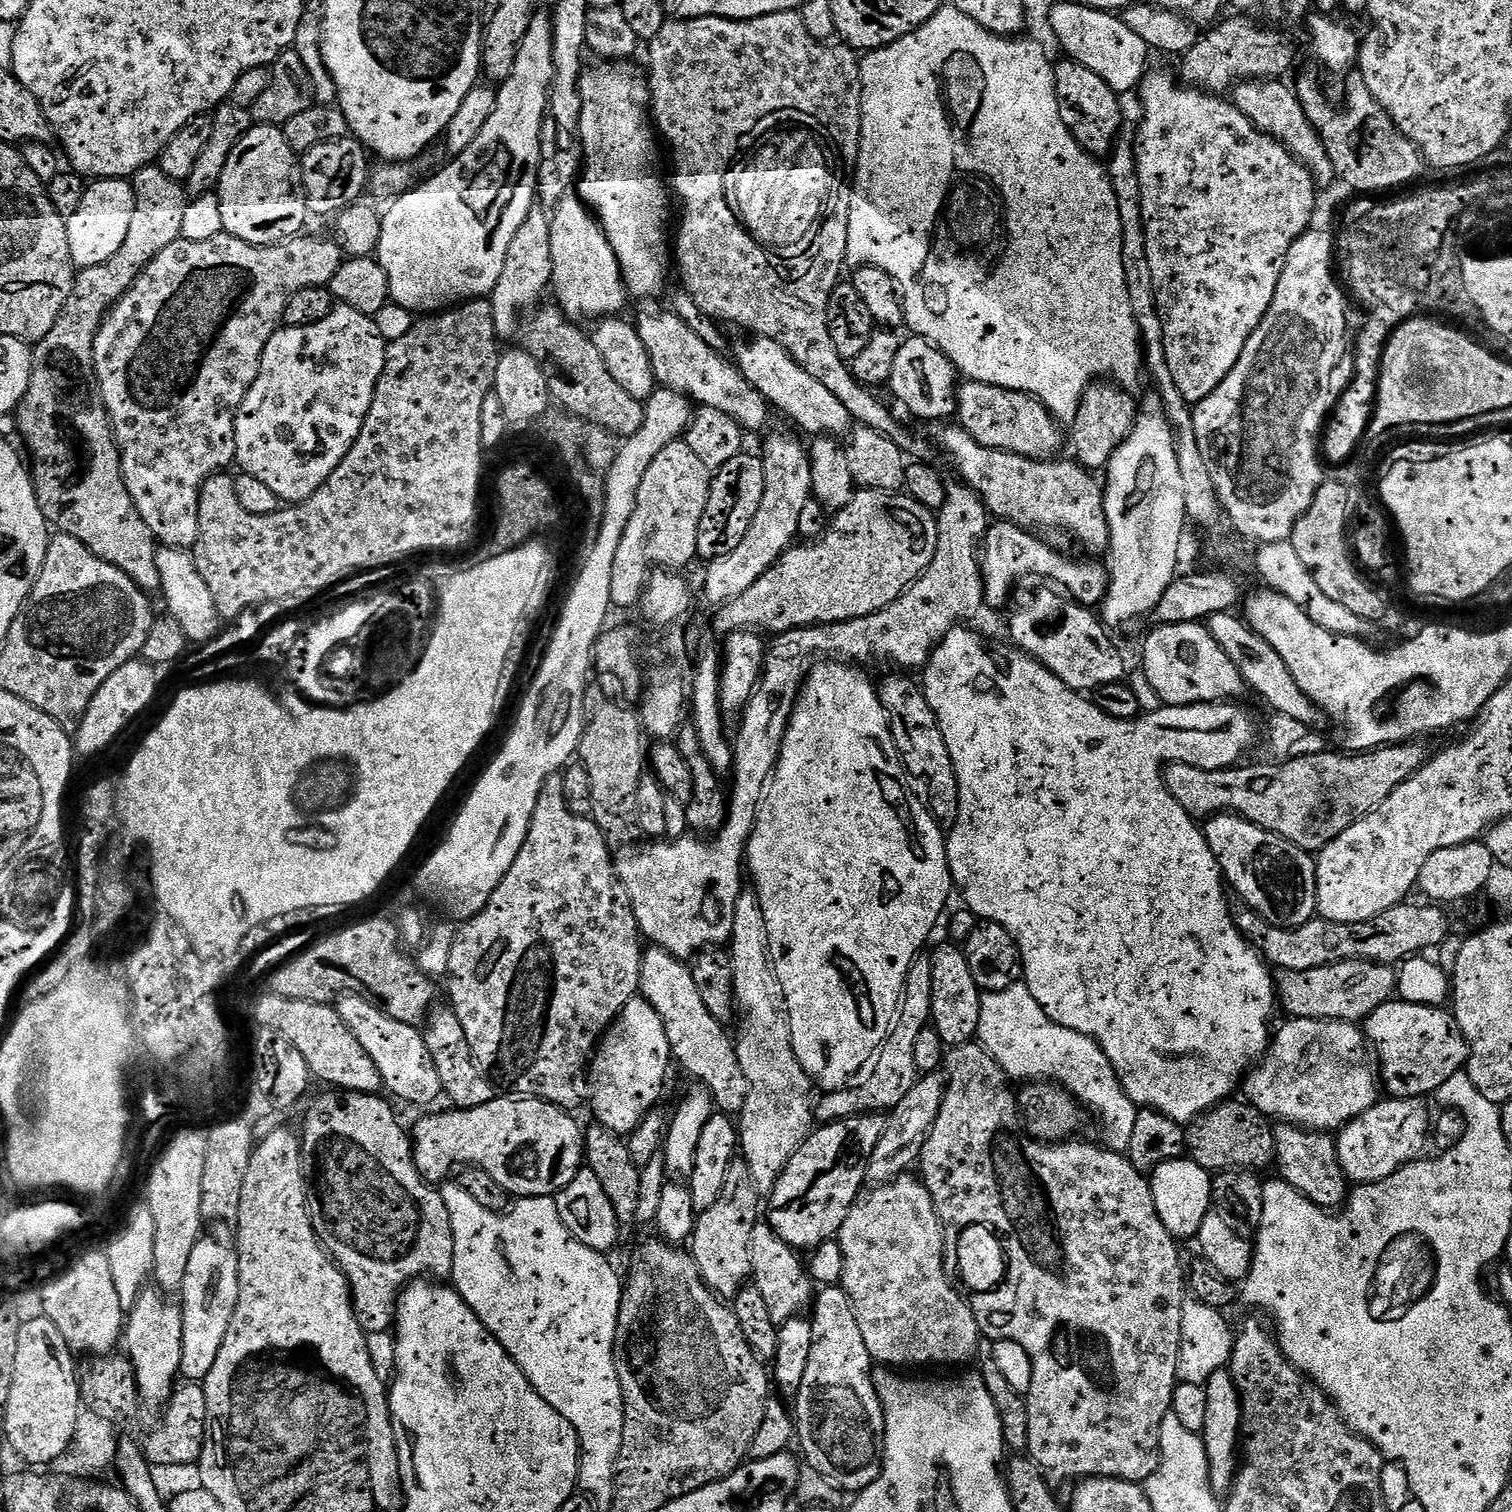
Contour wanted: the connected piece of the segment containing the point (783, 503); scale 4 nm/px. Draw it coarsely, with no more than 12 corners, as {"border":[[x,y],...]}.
{"border":[[764,444],[765,493],[746,536],[707,565],[704,596],[731,604],[800,536],[811,458]]}

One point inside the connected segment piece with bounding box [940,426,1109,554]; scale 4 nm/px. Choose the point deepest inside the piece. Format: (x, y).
(1056, 493)

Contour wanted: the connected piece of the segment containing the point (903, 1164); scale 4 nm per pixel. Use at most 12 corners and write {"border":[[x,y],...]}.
{"border":[[921,1075],[887,1113],[868,1180],[888,1184],[917,1163],[948,1077]]}

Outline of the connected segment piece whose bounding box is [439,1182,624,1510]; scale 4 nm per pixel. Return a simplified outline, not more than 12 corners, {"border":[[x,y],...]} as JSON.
{"border":[[439,1194],[456,1292],[611,1509],[621,1273],[551,1196]]}

